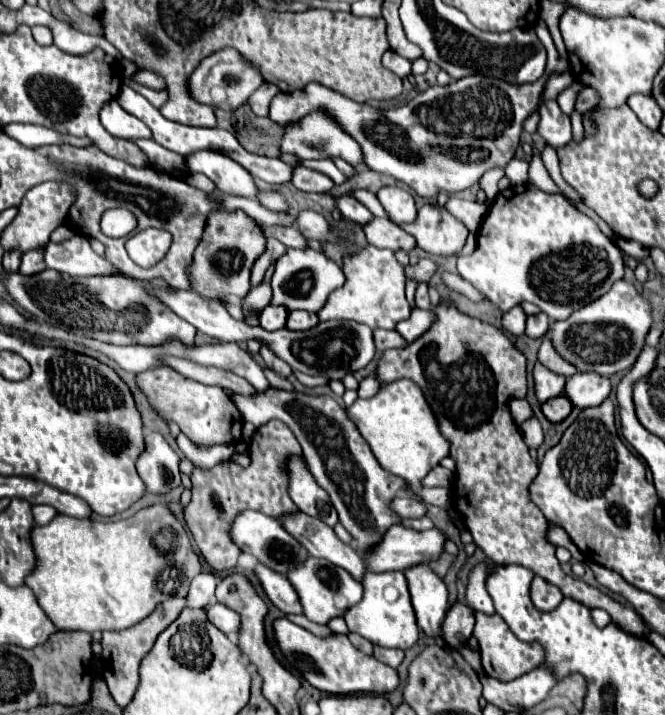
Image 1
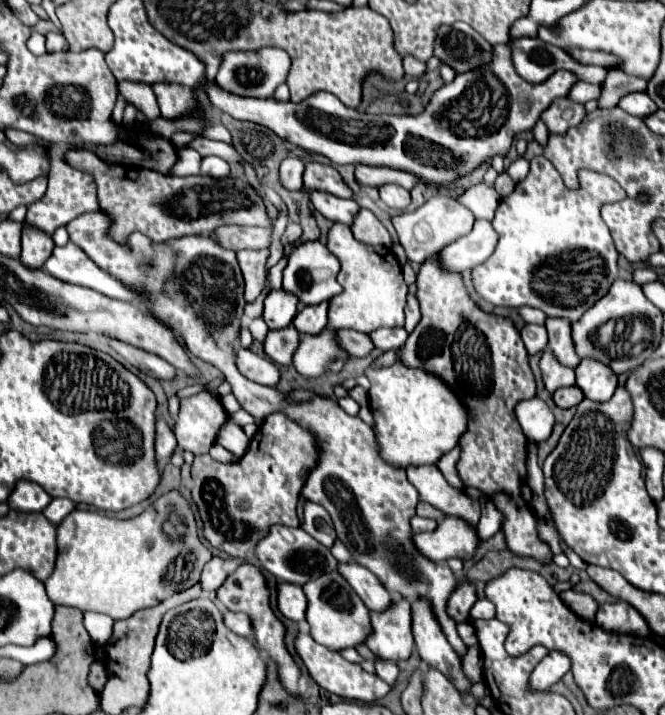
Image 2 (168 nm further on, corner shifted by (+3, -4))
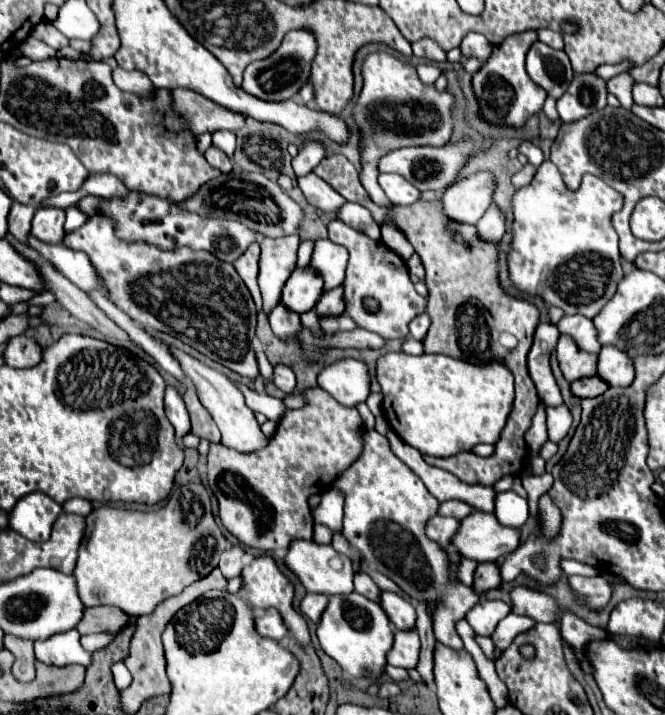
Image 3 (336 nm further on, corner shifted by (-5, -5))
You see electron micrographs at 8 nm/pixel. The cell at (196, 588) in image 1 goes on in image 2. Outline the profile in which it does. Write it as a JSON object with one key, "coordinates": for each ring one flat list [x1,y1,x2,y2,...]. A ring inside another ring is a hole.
{"coordinates":[[213,557,203,573,201,573,201,585,203,585,203,595,209,595,211,591,219,589,223,581,227,579,227,571,223,569,223,557]]}

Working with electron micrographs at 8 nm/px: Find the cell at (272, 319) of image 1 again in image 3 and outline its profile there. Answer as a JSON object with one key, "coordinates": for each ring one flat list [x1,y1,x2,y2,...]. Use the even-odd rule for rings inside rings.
{"coordinates":[[311,268,293,270,293,274,283,286,281,304,289,312,297,312,297,314,309,312,321,298,321,288,323,288,321,278,317,278]]}

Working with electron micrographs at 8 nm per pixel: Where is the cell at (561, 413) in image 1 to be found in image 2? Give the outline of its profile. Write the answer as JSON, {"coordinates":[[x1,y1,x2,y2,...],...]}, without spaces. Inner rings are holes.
{"coordinates":[[573,385,573,387,561,387,561,389,557,389,555,395,553,395,555,403,557,403,559,407,563,407,563,409,569,409,569,407,579,405,579,403,583,401,583,397,585,397,585,395,581,395,581,389,577,389,577,385]]}

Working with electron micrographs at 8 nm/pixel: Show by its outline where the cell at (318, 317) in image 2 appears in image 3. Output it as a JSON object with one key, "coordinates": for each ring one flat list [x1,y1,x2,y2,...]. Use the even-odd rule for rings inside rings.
{"coordinates":[[335,288,333,292,325,292,317,306,315,306,315,312,319,318,325,318,325,316,339,316,345,312,345,302,343,302,343,292,341,288]]}

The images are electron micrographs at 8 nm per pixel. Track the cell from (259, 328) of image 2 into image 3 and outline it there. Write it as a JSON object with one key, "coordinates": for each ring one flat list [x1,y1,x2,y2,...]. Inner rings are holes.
{"coordinates":[[299,236,263,238,261,260,259,260,259,286,263,294,263,312,269,314,275,304,279,304,281,290,289,274,295,270,295,254,299,246]]}

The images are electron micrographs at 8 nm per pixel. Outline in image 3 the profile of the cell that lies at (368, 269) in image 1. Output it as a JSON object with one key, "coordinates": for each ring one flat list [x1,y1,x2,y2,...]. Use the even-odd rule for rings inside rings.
{"coordinates":[[339,218,331,220,329,224,329,240,345,246,351,256,347,266,347,276,343,282,345,304,347,304,345,312,353,318,353,322,359,328,371,330,385,339,405,338,409,334,409,322,417,316,417,312,425,310,425,302,427,302,423,296,415,292,405,260,399,254,395,254,391,248,387,248,383,242,371,240,369,236,355,232],[367,298,373,298,379,304,377,312,367,310,367,306,363,304]]}

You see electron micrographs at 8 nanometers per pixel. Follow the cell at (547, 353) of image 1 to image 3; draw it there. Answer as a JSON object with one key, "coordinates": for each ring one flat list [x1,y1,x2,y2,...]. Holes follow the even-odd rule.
{"coordinates":[[581,314,575,316,563,316,557,324,561,334,567,334,575,340,575,344,589,352,589,354,599,354,601,344,597,344,597,330,593,328,593,322]]}

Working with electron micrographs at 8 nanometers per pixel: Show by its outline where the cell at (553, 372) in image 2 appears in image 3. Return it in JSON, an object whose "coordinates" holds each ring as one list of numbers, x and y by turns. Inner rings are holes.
{"coordinates":[[561,334,559,344,557,344,557,362,559,362,559,368,567,382,595,376,597,356,581,352,571,336]]}

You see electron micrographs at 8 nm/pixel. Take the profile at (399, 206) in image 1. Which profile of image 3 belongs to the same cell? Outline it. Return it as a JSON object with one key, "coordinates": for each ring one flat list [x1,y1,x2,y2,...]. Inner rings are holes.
{"coordinates":[[379,174,379,184,389,196,389,200,393,200,393,204,397,206,409,206,421,196,421,192,413,188,413,184,409,184,403,176,397,174]]}

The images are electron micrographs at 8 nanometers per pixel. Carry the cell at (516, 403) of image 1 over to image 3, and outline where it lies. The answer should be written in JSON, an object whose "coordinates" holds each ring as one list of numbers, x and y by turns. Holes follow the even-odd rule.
{"coordinates":[[565,404,561,406,545,406,545,414,547,414,547,432,549,432,549,440,551,442,559,442,567,430,571,428,571,412]]}

